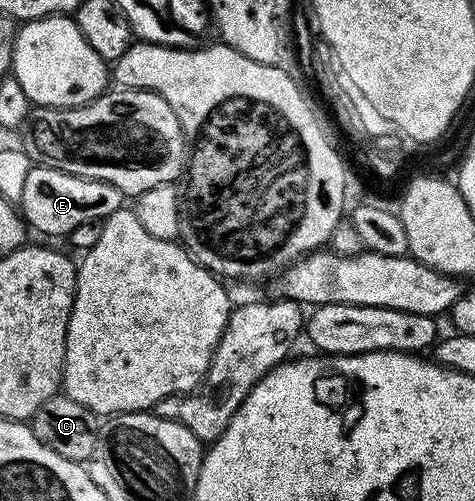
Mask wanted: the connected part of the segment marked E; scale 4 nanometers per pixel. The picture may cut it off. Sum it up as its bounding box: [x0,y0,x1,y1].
[20,164,123,236]

